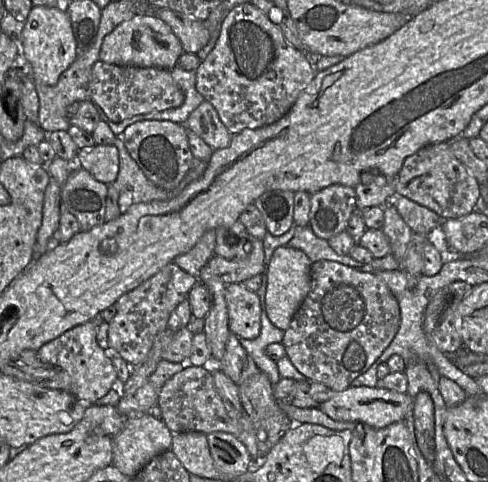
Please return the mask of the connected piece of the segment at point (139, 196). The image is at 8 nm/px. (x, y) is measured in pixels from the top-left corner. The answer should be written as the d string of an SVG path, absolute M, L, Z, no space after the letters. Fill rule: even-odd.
M116 136L114 145L119 153L119 172L113 186L118 191L118 206L124 213L137 203L170 200L175 192L168 192L153 184L129 154L123 140Z

